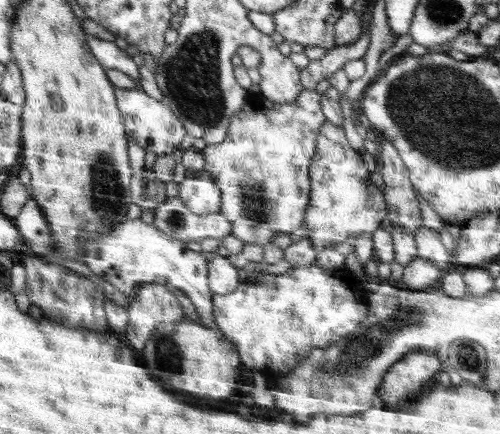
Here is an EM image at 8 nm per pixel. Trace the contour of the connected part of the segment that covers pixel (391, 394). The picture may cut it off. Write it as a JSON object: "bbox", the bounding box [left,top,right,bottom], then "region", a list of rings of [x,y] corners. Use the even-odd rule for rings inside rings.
{"bbox":[377,352,446,409],"region":[[[416,352],[406,355],[400,362],[394,363],[384,377],[383,382],[377,392],[377,401],[384,401],[390,409],[400,409],[401,407],[390,407],[390,403],[404,403],[410,401],[408,397],[420,389],[424,389],[424,383],[430,383],[430,379],[434,375],[438,375],[438,371],[446,370],[445,364],[440,363],[440,357],[430,352]]]}

